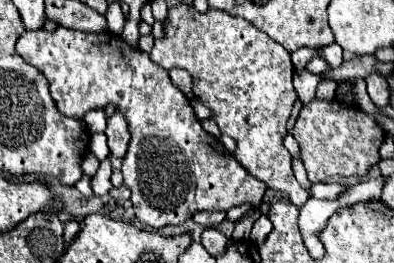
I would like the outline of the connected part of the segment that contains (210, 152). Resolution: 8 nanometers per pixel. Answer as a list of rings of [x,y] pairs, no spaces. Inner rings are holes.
[[[58,27],[54,31],[36,29],[24,31],[20,35],[20,39],[16,41],[16,51],[26,63],[44,73],[50,83],[52,99],[56,101],[56,107],[58,111],[62,111],[62,115],[82,119],[88,111],[104,109],[106,105],[114,105],[118,111],[122,111],[130,129],[130,145],[122,159],[124,185],[132,191],[136,217],[146,227],[160,229],[164,225],[180,225],[196,211],[228,211],[230,207],[244,203],[254,207],[260,205],[266,185],[254,179],[242,165],[238,165],[238,161],[224,149],[224,145],[216,137],[208,135],[202,129],[188,97],[178,87],[174,87],[168,71],[158,67],[148,53],[124,43],[120,35],[112,31],[86,33],[66,27]]]

